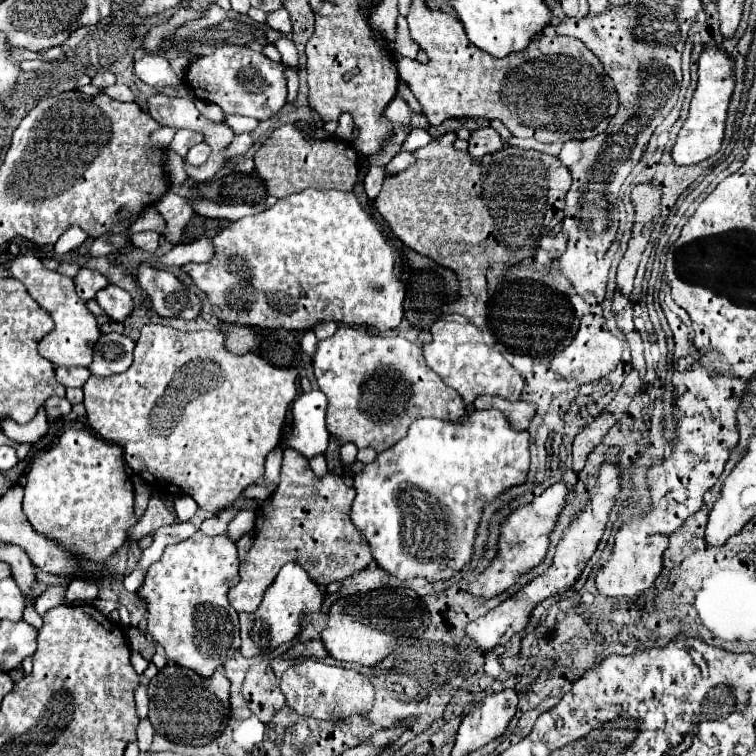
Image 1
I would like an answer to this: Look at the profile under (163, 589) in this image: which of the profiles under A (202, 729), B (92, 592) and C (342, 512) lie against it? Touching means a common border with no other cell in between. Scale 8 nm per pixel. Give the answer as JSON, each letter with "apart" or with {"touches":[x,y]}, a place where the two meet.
{"A":{"touches":[194,670]},"B":"apart","C":{"touches":[232,586]}}

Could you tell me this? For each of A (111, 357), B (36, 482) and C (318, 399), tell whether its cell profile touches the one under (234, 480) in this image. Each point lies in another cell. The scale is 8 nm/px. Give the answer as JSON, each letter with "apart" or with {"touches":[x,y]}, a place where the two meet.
{"A":{"touches":[121,372]},"B":{"touches":[111,443]},"C":{"touches":[292,403]}}

